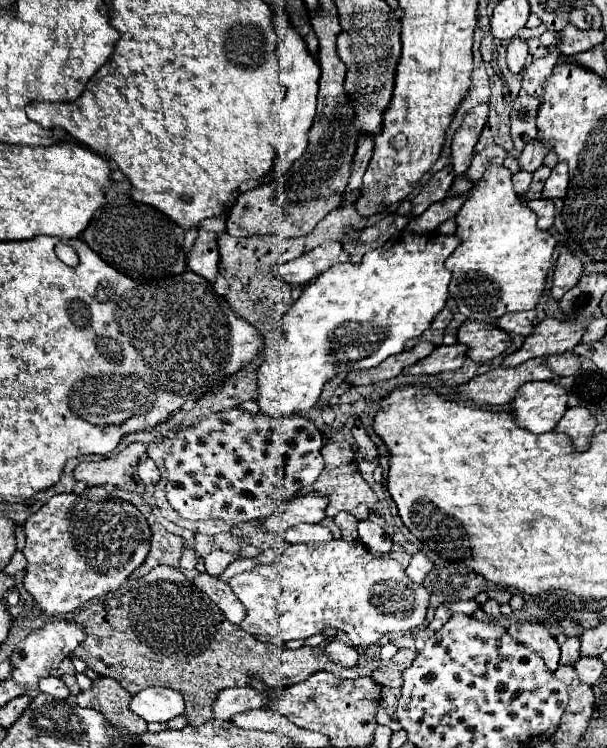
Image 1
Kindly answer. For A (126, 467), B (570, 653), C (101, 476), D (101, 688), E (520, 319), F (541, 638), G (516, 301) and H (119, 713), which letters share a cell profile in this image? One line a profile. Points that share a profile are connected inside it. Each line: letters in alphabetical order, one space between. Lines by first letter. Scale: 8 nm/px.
A C
B
D H
E
F
G

